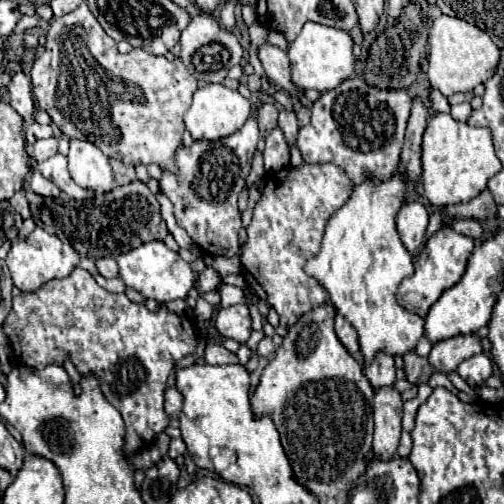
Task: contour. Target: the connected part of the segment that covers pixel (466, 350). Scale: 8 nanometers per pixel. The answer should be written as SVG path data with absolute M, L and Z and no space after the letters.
M465 333L465 335L455 335L435 343L429 353L429 361L431 365L435 365L437 371L449 373L459 367L459 361L475 353L481 353L481 341L477 333Z

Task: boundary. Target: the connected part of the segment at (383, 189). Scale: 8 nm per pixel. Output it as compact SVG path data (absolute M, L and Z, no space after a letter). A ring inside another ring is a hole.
M405 173L391 175L379 183L367 175L363 183L353 187L347 203L331 215L321 251L307 261L307 273L319 279L329 291L329 303L355 325L365 363L371 361L379 349L391 355L403 355L415 347L425 331L425 319L397 303L397 289L403 279L411 277L413 259L407 249L401 247L395 217L413 193L413 185Z

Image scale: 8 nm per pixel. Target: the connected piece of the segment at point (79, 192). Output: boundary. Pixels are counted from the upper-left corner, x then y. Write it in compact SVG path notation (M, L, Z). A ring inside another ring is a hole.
M57 153L57 155L53 155L51 159L39 163L37 169L41 171L43 177L51 179L63 193L67 193L67 195L73 197L73 199L91 199L91 197L95 195L91 189L81 189L81 187L71 179L71 175L69 175L69 171L67 171L65 155L61 155L61 153Z

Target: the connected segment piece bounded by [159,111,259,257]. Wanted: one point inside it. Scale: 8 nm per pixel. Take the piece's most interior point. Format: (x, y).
(210, 175)

